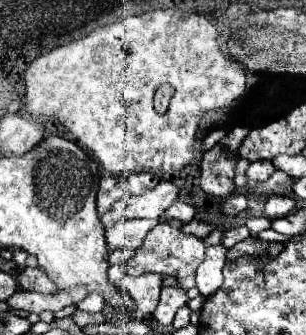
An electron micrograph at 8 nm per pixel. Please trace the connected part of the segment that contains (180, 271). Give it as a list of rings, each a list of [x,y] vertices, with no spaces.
[[[159,222],[147,236],[143,246],[135,252],[135,256],[131,260],[127,260],[123,264],[123,270],[131,276],[143,274],[143,272],[159,272],[159,274],[171,274],[183,290],[189,290],[195,286],[195,270],[197,266],[203,262],[203,252],[205,252],[205,244],[201,238],[181,232],[173,226],[169,226],[169,222]]]

